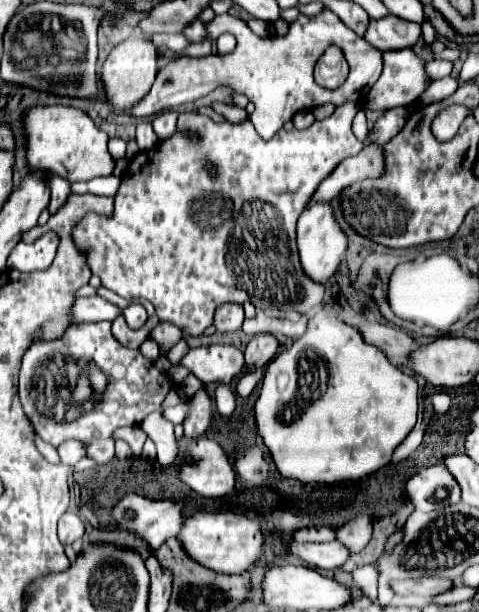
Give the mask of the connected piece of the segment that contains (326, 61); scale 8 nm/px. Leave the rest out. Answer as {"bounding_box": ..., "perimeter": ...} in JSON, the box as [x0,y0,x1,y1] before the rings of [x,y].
{"bounding_box":[314,44,348,88],"perimeter":[[[336,44],[328,46],[316,62],[314,78],[324,88],[338,88],[348,78],[348,62]]]}

